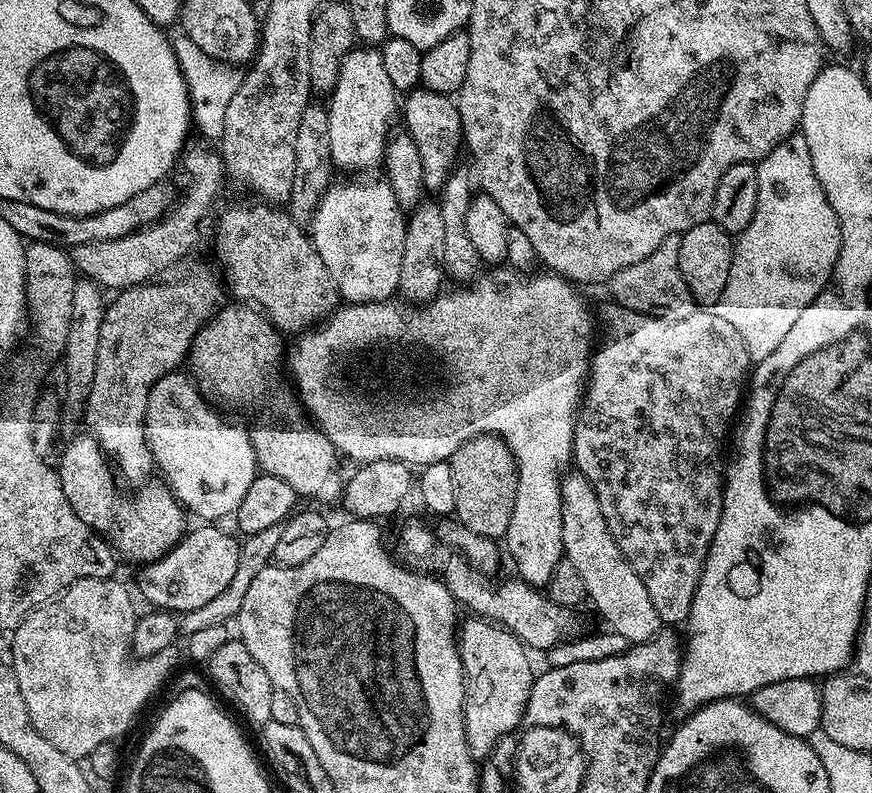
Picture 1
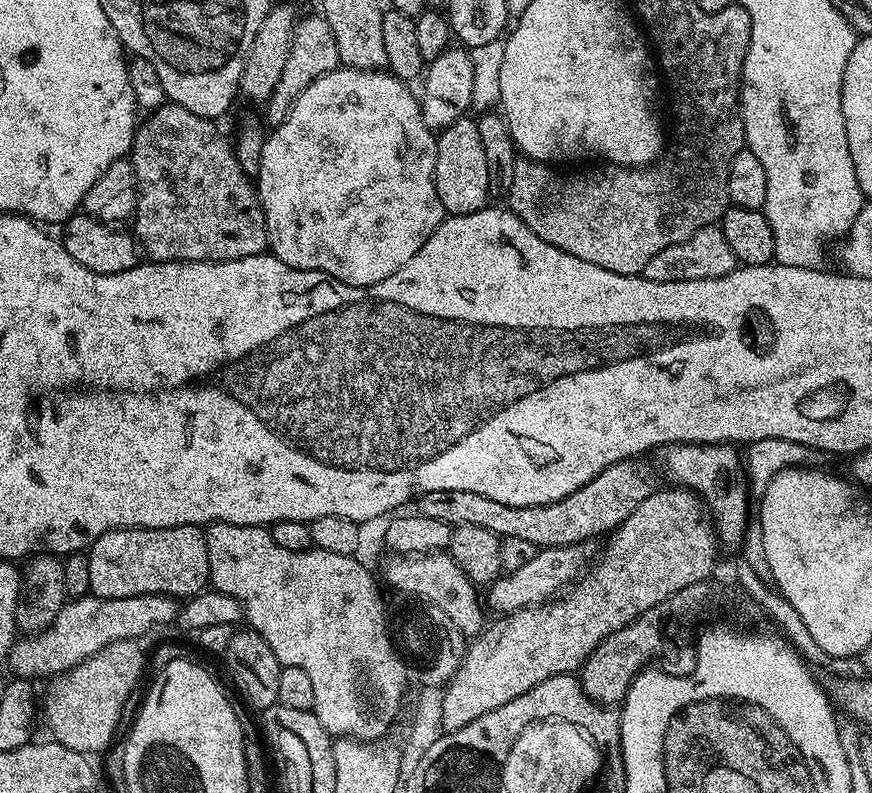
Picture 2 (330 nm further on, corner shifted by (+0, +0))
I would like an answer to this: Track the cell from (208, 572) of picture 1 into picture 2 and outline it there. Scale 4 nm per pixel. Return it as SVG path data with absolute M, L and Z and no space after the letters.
M199 524L169 528L115 528L98 537L86 555L90 568L91 595L102 598L170 596L187 598L205 591L210 584L210 554L206 554L205 529Z

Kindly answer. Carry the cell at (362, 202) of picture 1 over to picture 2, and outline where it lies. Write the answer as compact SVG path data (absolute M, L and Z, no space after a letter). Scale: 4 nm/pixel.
M341 66L332 72L322 74L314 82L310 82L310 86L302 90L302 94L298 94L298 102L294 102L290 114L286 114L284 121L275 125L271 129L272 132L269 131L265 135L260 159L260 174L254 180L266 218L268 247L271 255L286 262L286 266L291 268L297 268L303 272L321 272L343 284L349 284L355 288L369 288L382 282L382 278L390 278L390 274L402 270L402 266L406 266L406 262L410 262L410 258L414 258L414 254L422 250L422 242L426 242L426 238L430 238L430 234L438 230L446 213L438 198L434 178L436 136L433 129L426 126L417 93L412 93L408 88L411 87L405 81L399 80L387 70L358 70Z

